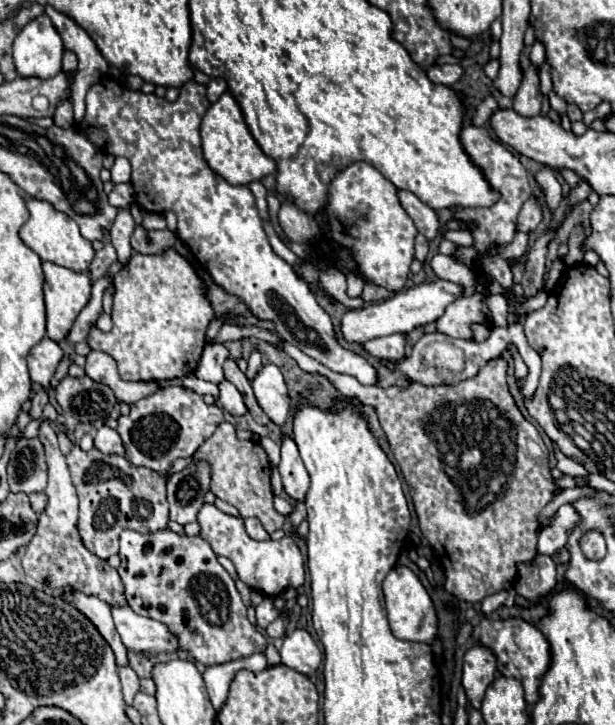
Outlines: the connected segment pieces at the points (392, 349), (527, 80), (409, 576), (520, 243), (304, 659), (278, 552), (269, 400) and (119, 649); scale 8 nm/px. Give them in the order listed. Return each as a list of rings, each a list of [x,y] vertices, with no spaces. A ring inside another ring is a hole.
[[[394,333],[388,337],[378,337],[370,339],[364,343],[364,349],[374,355],[374,357],[384,357],[384,359],[404,359],[404,345],[406,345],[406,335]]]
[[[530,65],[524,71],[524,79],[518,93],[514,95],[514,111],[524,117],[532,117],[540,115],[540,107],[542,107],[542,91],[540,91],[538,67]]]
[[[394,567],[386,575],[382,587],[384,587],[384,595],[386,595],[388,623],[390,623],[394,637],[406,639],[406,641],[418,641],[418,643],[432,643],[432,639],[436,635],[438,619],[436,619],[434,603],[432,603],[430,595],[426,593],[424,585],[420,583],[420,579],[414,575],[414,571],[408,567]]]
[[[518,231],[516,237],[512,239],[512,243],[508,245],[498,245],[498,253],[504,257],[504,259],[510,259],[510,257],[522,257],[526,251],[528,251],[528,233],[524,231]]]
[[[296,629],[284,637],[284,645],[280,649],[282,663],[290,669],[312,677],[322,663],[322,653],[308,631]]]
[[[204,503],[198,513],[198,525],[200,525],[200,537],[206,539],[216,555],[228,557],[236,571],[240,581],[244,581],[252,591],[258,591],[266,597],[276,597],[284,589],[298,589],[304,585],[304,557],[294,541],[294,537],[284,535],[280,541],[256,541],[246,533],[244,519],[228,515],[220,511],[216,505]]]
[[[272,363],[262,365],[262,369],[252,379],[252,389],[262,411],[276,425],[282,425],[290,413],[290,395],[280,369]]]
[[[66,587],[60,595],[64,601],[68,601],[70,605],[74,605],[80,613],[84,613],[94,625],[96,629],[100,631],[100,635],[106,639],[106,643],[112,647],[114,655],[116,655],[116,663],[122,667],[122,665],[128,665],[128,657],[126,657],[126,647],[122,645],[120,637],[118,637],[118,631],[114,627],[114,621],[112,621],[112,615],[110,615],[110,605],[104,603],[102,599],[94,597],[94,595],[84,595],[76,589],[70,589]]]

